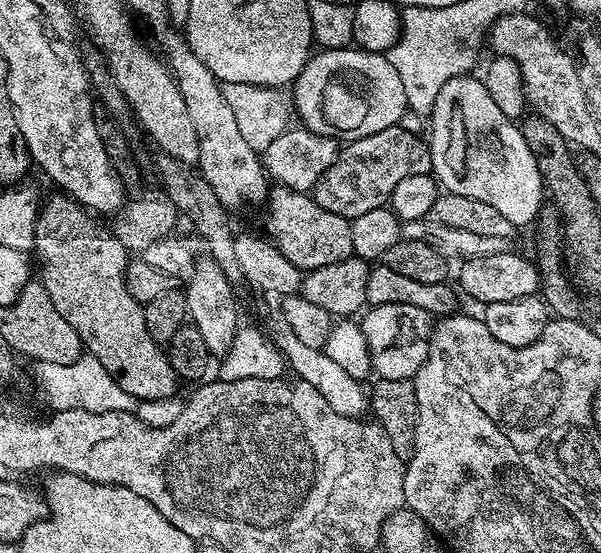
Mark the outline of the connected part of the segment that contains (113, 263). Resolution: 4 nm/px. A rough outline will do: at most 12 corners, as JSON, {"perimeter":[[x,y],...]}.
{"perimeter":[[62,191],[32,250],[56,311],[135,402],[180,378],[126,285],[128,250]]}

